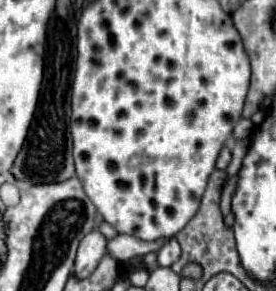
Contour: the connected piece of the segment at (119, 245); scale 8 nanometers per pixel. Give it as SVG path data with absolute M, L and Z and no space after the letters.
M119 234L117 238L109 240L107 244L107 252L111 256L115 256L115 260L119 262L127 262L135 256L145 256L149 252L159 252L159 248L163 244L167 244L169 240L161 238L161 240L153 240L153 242L145 242L145 240L139 240L135 236L127 236L127 234Z

